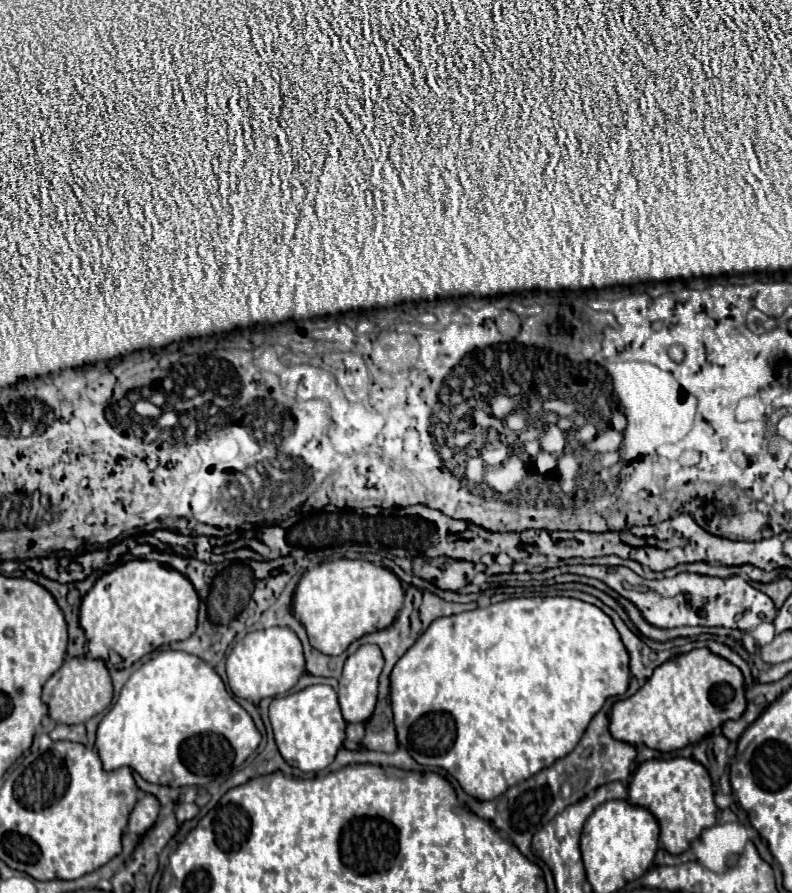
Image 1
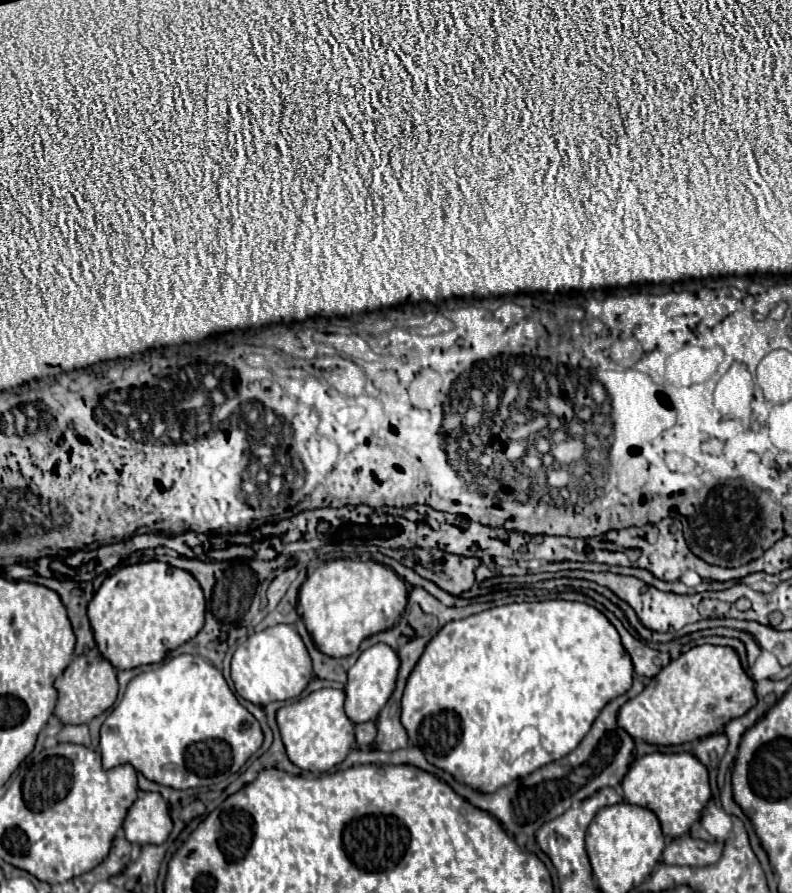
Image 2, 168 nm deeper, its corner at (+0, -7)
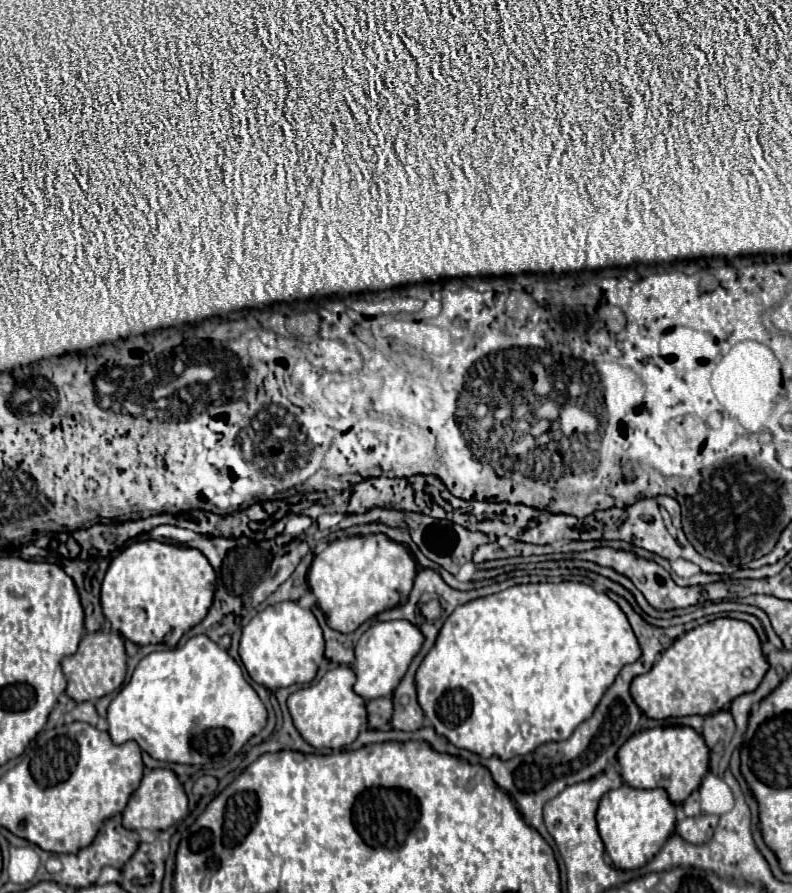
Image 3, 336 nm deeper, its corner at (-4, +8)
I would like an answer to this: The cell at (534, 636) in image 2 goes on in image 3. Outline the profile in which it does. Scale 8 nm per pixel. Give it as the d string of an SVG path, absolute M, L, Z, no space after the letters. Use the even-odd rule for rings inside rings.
M583 582L519 584L519 586L511 586L503 592L471 600L469 604L461 604L455 608L455 612L449 616L449 620L445 620L445 624L441 628L441 636L437 636L437 644L431 648L431 652L421 662L421 668L417 670L417 698L427 716L427 722L437 730L437 734L447 736L451 740L451 744L455 744L457 748L477 752L479 756L501 756L501 760L509 760L513 756L513 752L507 750L507 746L509 746L509 740L515 736L515 732L519 732L521 724L529 724L529 734L523 740L517 754L533 752L533 748L539 748L541 744L545 744L549 740L567 740L573 734L573 730L593 714L601 696L613 684L617 672L625 664L633 664L639 656L641 656L641 648L639 648L637 638L627 622L627 616L607 594L595 592L589 584L583 584Z

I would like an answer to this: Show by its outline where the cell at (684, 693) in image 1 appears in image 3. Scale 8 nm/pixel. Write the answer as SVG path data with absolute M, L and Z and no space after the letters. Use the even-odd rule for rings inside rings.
M717 618L679 636L647 674L633 680L633 698L637 706L655 720L691 714L707 716L727 710L731 700L753 692L767 670L769 662L761 650L755 628L743 620Z

